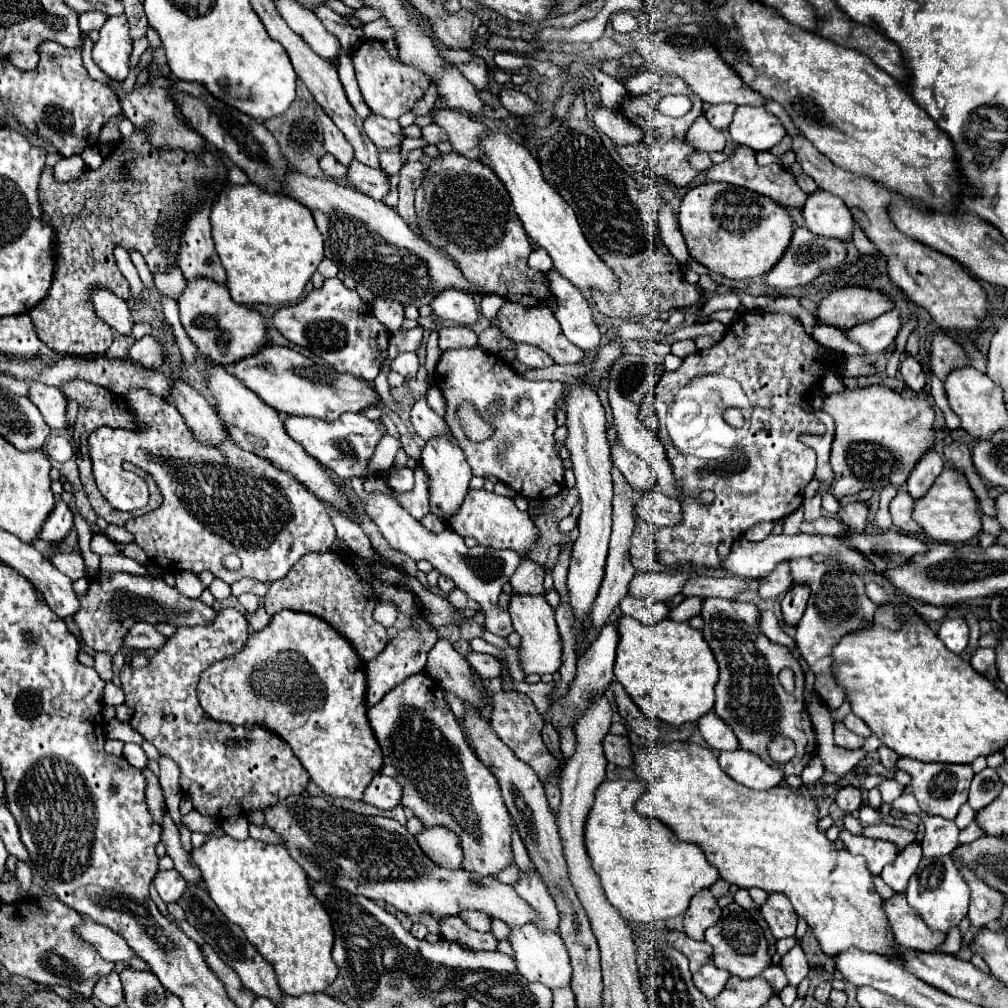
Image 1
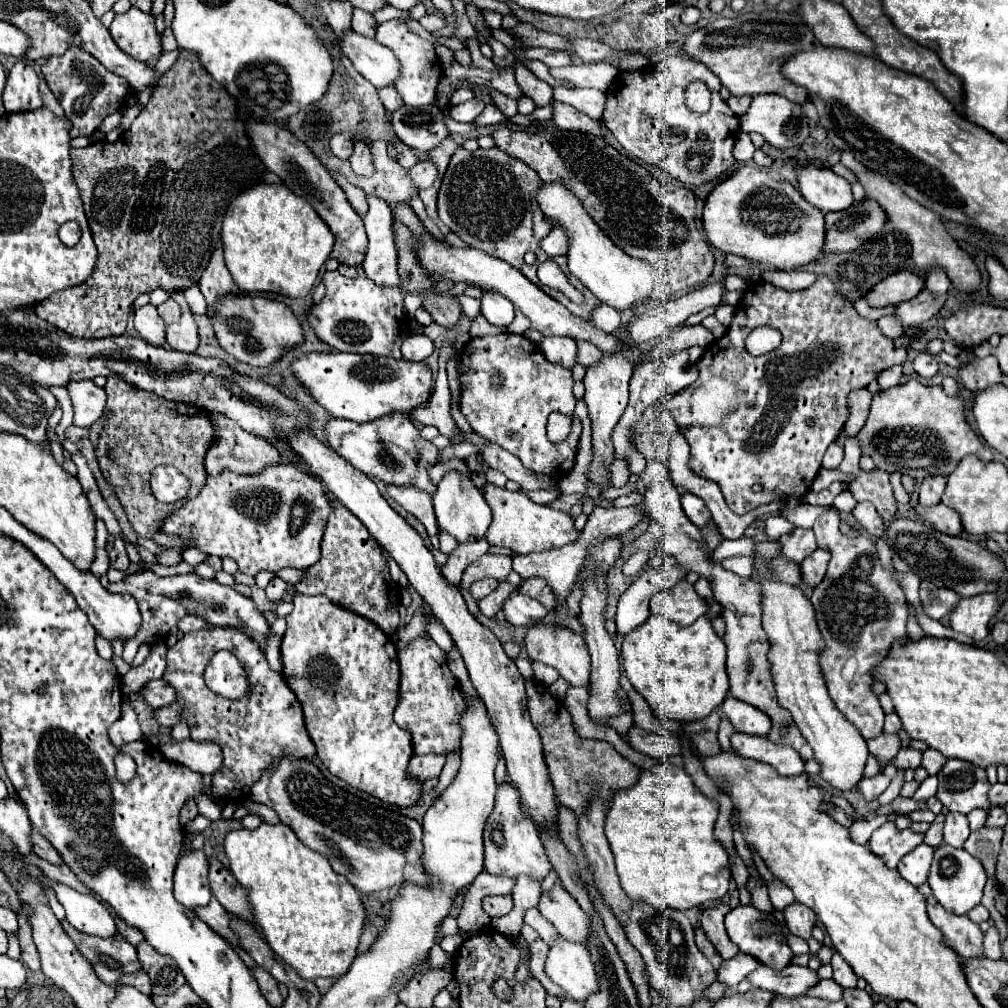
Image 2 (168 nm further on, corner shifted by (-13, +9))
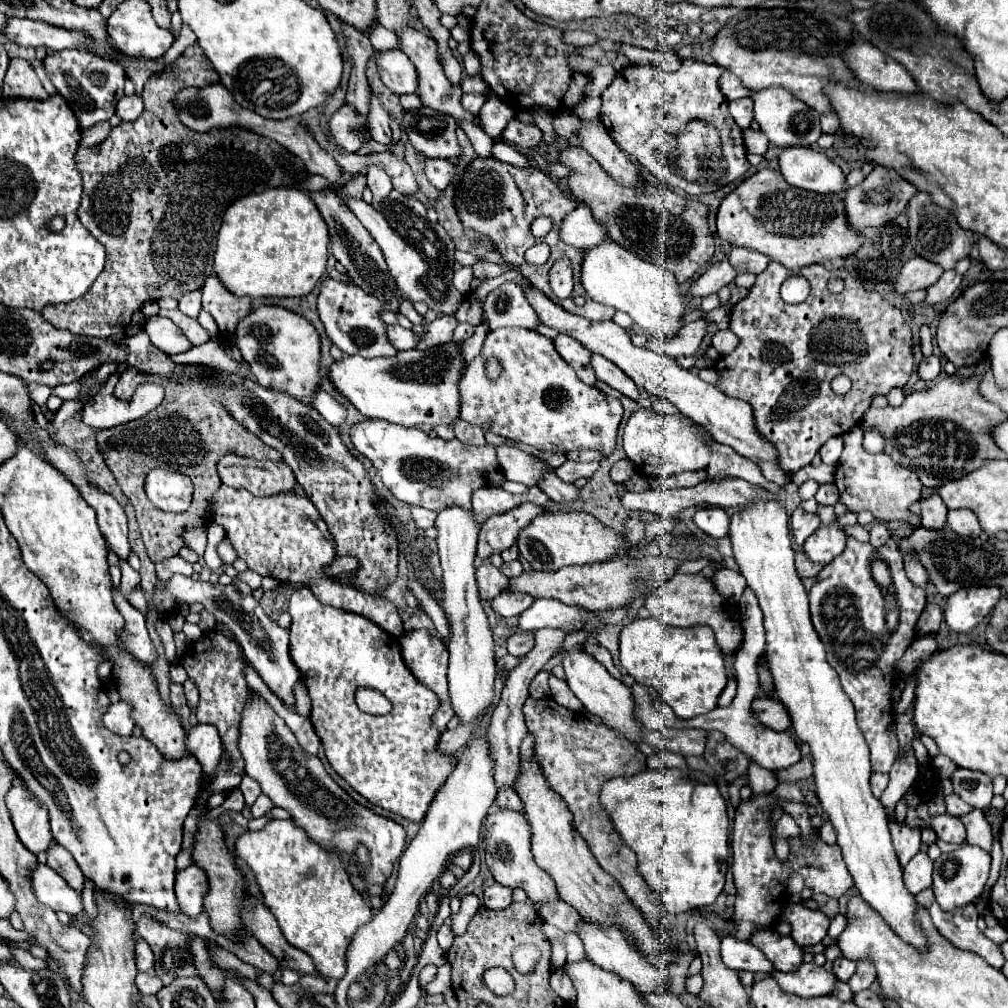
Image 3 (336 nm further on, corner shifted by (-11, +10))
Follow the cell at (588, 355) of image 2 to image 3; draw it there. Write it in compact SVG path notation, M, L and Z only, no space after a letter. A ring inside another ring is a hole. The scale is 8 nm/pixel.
M592 353L592 367L596 371L596 377L600 381L604 381L606 385L610 385L612 389L620 391L622 395L630 397L630 399L636 399L638 397L638 389L634 385L632 379L628 379L620 367L616 367L612 361L608 361L606 357L598 355L598 353Z

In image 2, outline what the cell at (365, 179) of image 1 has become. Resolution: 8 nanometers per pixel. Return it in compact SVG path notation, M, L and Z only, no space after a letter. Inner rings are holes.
M424 160L424 162L418 162L414 168L408 170L412 182L424 190L424 188L430 188L434 184L434 180L438 178L438 168L430 162L430 160Z

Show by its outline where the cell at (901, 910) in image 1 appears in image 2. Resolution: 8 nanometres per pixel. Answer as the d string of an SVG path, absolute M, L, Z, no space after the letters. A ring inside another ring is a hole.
M930 896L926 902L932 924L938 930L942 930L948 944L962 958L984 958L984 948L982 948L984 932L976 922L972 922L968 916L956 916L946 912L944 908L940 908L940 904L936 904L934 896Z

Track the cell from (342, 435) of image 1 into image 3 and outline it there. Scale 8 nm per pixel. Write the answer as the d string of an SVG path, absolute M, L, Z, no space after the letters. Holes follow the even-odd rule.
M364 419L362 423L356 423L350 429L350 439L356 451L374 465L382 483L392 491L392 495L408 505L420 505L430 511L440 511L448 503L458 503L460 507L472 507L470 499L472 499L474 489L480 489L486 485L498 487L504 481L502 467L496 459L496 451L490 445L470 447L458 439L450 439L450 441L440 439L440 437L432 439L418 427L402 427L402 425L394 425L394 423L386 423L378 419L372 419L372 421Z

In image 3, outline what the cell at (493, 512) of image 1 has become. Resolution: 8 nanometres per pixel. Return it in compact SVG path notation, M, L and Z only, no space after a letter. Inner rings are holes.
M546 509L542 515L536 515L528 523L528 527L520 531L516 545L520 549L520 557L528 559L532 569L556 571L558 567L566 567L566 565L608 561L620 549L622 541L612 529L608 529L588 513Z

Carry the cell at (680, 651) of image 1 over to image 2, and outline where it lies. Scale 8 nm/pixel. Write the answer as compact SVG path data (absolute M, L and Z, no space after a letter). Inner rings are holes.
M652 614L640 628L624 636L620 656L628 680L661 721L700 720L724 702L730 688L724 642L704 616L690 626L678 626L664 616Z

